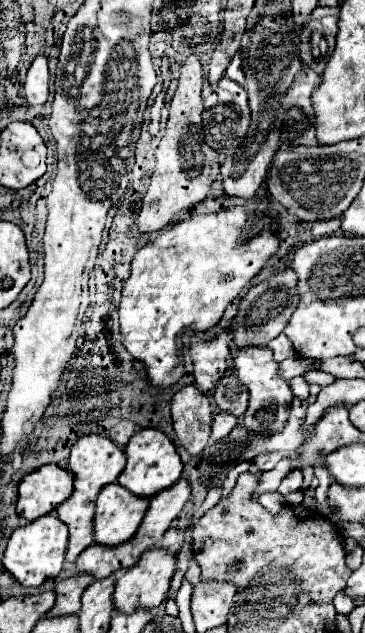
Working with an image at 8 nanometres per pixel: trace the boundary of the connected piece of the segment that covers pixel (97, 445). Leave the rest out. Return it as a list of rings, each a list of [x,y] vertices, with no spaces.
[[[89,434],[79,438],[73,448],[71,448],[71,456],[69,456],[69,472],[73,474],[75,480],[75,490],[73,494],[67,498],[67,502],[57,506],[57,518],[67,524],[69,528],[69,544],[67,544],[67,562],[75,562],[75,558],[93,544],[93,514],[95,514],[95,498],[99,494],[99,490],[111,482],[117,480],[117,476],[123,472],[125,468],[125,452],[115,446],[109,438],[97,436],[97,434]]]

